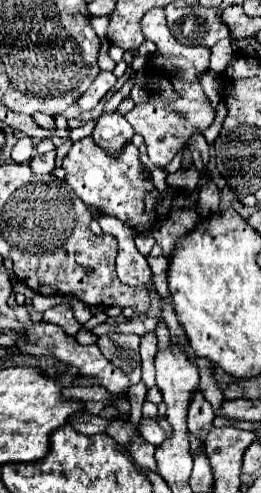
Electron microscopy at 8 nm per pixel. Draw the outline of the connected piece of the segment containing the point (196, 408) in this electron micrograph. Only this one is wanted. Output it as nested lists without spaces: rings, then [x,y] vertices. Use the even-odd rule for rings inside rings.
[[[201,390],[195,392],[195,396],[191,396],[191,404],[188,407],[187,427],[190,433],[203,442],[207,432],[211,430],[213,418],[215,418],[215,414],[213,414],[211,404],[205,400]]]

